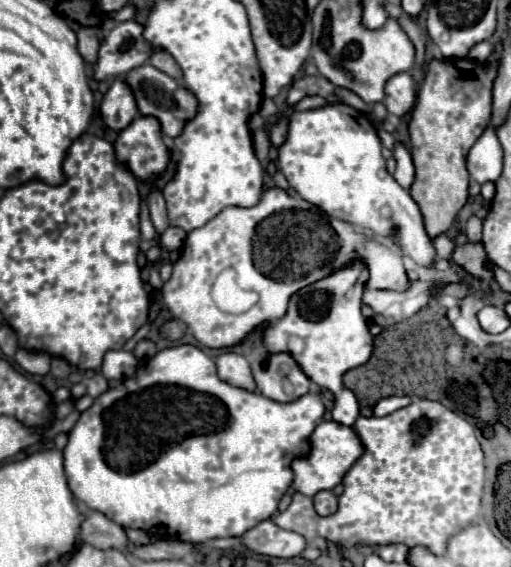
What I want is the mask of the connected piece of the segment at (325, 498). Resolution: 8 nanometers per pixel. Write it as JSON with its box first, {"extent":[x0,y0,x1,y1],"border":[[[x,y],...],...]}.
{"extent":[313,491,337,515],"border":[[[325,491],[325,493],[315,495],[313,503],[315,503],[315,511],[319,515],[329,515],[329,513],[335,513],[335,509],[337,509],[337,497],[333,495],[333,491]]]}

